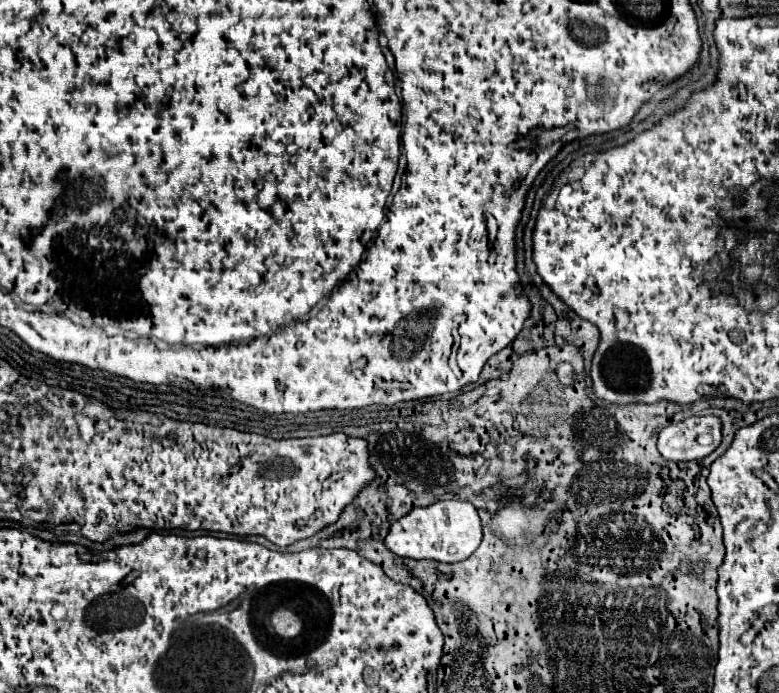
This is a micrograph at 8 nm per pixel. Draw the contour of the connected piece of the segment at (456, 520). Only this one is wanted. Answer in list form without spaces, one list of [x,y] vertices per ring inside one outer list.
[[[447,500],[427,508],[413,508],[407,516],[393,522],[385,538],[385,546],[395,556],[453,564],[469,558],[481,544],[481,538],[483,532],[481,532],[481,520],[477,516],[477,510],[469,502]]]

